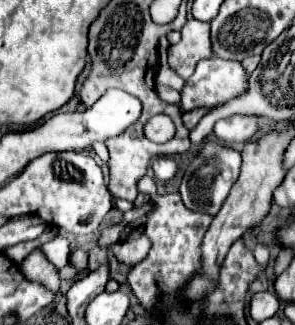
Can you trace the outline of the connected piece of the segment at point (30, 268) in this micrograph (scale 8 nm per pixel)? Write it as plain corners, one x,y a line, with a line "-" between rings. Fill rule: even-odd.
37,248
35,252
31,252
31,254
21,262
21,272
25,274
27,280
43,284
49,292
57,292
57,290
59,290
57,268
55,268
51,262
47,262
47,258
41,254
39,248

